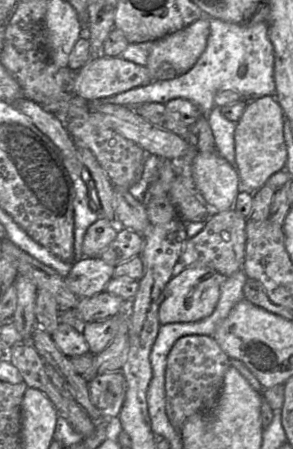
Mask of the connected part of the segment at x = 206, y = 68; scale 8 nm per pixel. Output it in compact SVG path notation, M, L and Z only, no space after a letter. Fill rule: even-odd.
M209 18L209 21L210 34L207 46L190 70L171 80L153 81L112 97L89 102L139 106L149 102L166 104L172 99L184 98L197 105L202 115L207 116L216 106L215 95L223 90L237 92L242 100L262 96L275 97L274 52L268 36L268 23L259 22L246 26L215 18Z

